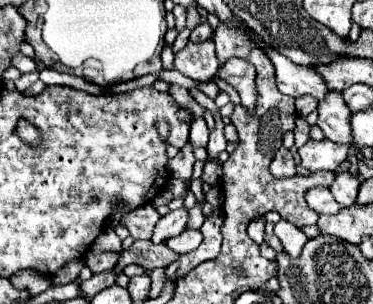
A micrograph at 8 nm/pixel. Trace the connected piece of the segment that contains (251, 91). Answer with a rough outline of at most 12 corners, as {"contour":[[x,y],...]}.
{"contour":[[233,57],[211,79],[233,85],[243,107],[253,111],[257,99],[255,69]]}

